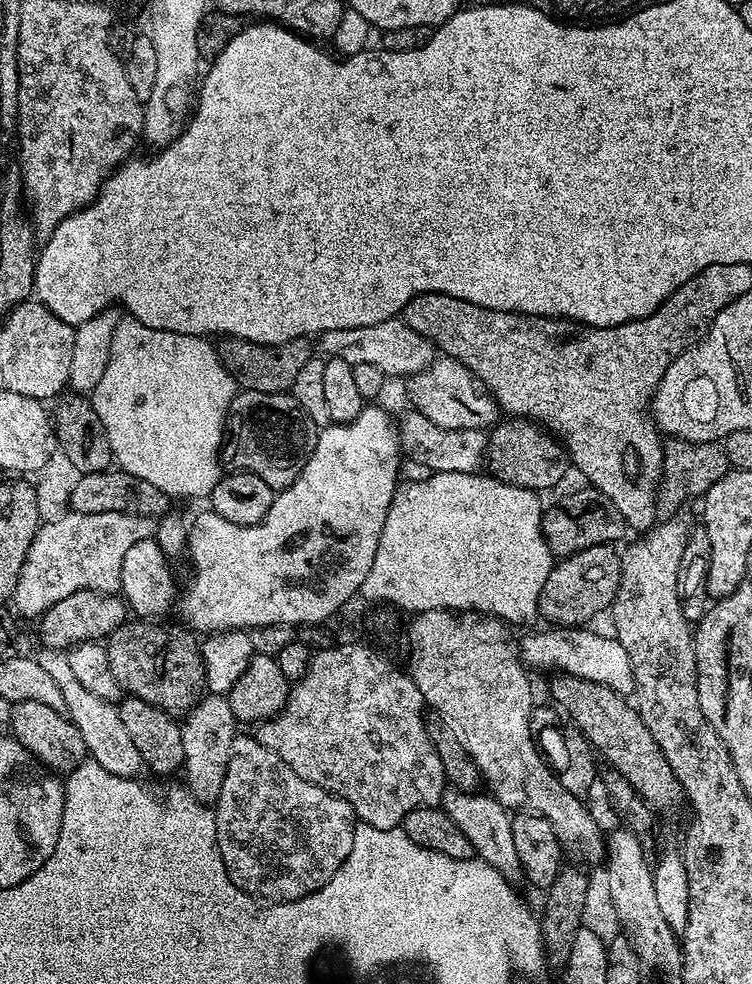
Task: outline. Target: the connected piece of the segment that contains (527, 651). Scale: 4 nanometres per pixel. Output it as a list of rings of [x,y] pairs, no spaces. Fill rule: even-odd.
[[[584,626],[565,627],[563,630],[548,628],[546,632],[538,632],[521,639],[518,646],[521,660],[532,670],[550,670],[549,672],[582,678],[584,681],[594,681],[613,688],[625,698],[633,695],[636,683],[633,680],[629,654],[613,635],[604,636],[588,629],[590,628]]]

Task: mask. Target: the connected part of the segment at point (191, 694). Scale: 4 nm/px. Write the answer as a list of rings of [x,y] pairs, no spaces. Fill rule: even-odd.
[[[129,618],[108,635],[110,674],[127,695],[142,698],[142,702],[166,712],[187,714],[206,692],[198,636],[183,623],[160,623],[164,622],[156,618]]]

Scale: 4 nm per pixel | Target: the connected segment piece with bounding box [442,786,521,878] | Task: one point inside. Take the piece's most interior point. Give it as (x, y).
(488, 824)

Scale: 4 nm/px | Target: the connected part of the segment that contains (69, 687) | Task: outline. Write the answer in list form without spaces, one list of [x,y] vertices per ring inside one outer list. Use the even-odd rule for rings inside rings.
[[[47,646],[41,647],[38,653],[40,665],[58,682],[58,690],[62,690],[62,702],[64,703],[64,712],[73,726],[82,734],[82,742],[86,742],[88,747],[88,756],[102,770],[110,770],[110,774],[118,774],[122,778],[136,778],[145,771],[142,762],[142,754],[138,754],[138,746],[130,742],[130,733],[126,731],[126,722],[122,722],[120,709],[115,703],[98,698],[98,694],[90,694],[78,678],[74,678],[74,673],[70,671],[70,662],[63,651],[53,650]]]

